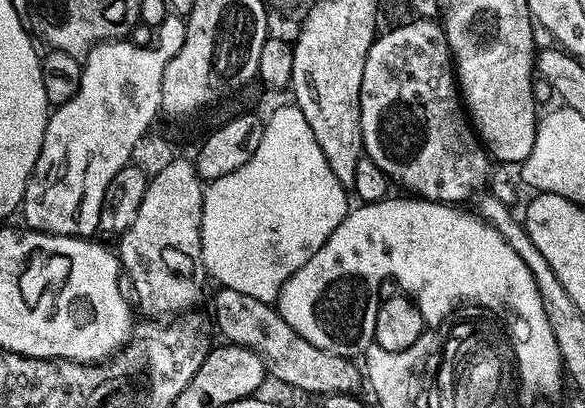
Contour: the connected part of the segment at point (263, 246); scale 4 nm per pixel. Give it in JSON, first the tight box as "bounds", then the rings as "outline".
{"bounds":[200,102,350,304],"outline":[[[288,102],[281,108],[276,108],[272,112],[269,120],[265,119],[262,124],[260,133],[260,141],[254,150],[254,154],[245,162],[238,170],[231,171],[230,174],[223,175],[222,178],[211,181],[204,192],[204,200],[201,206],[201,222],[200,222],[200,259],[202,268],[209,272],[217,281],[217,285],[225,288],[233,288],[238,290],[238,294],[250,294],[250,298],[258,298],[262,302],[272,304],[277,299],[280,287],[292,277],[302,266],[306,266],[306,262],[310,262],[310,258],[315,252],[328,241],[330,234],[344,220],[350,211],[350,203],[348,204],[348,192],[344,185],[340,184],[338,178],[332,172],[331,167],[324,156],[322,149],[319,148],[318,142],[315,141],[314,132],[310,128],[310,123],[303,116],[300,108],[295,103]]]}

